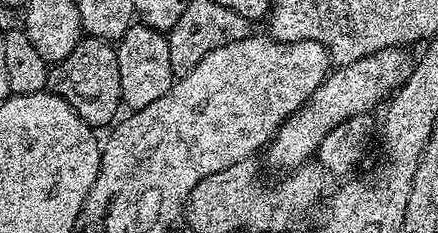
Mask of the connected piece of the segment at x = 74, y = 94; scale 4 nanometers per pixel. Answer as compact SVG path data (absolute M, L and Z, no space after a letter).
M81 37L80 43L66 56L66 60L55 63L48 76L51 93L58 95L82 121L93 128L104 126L119 110L122 110L120 93L122 80L118 80L118 56L116 46L102 38Z

